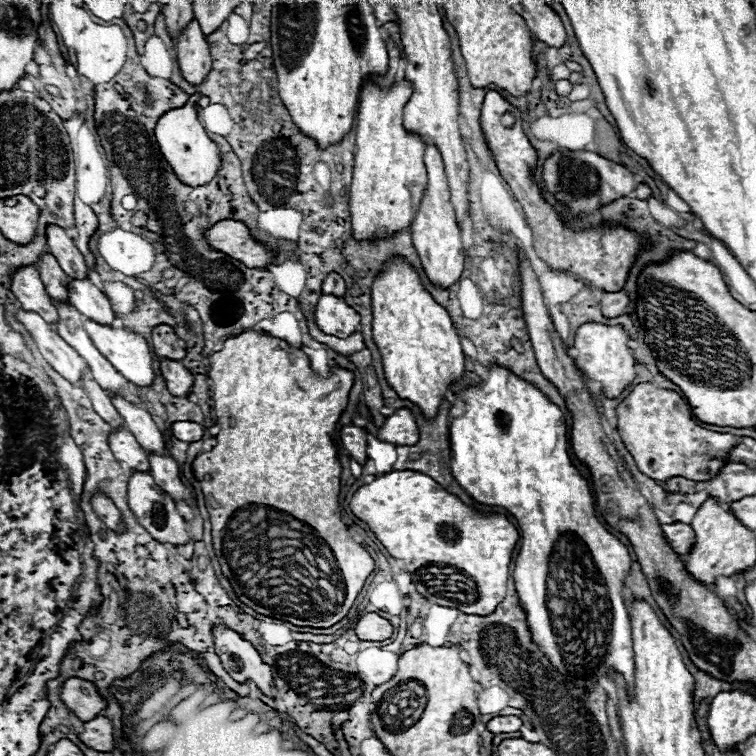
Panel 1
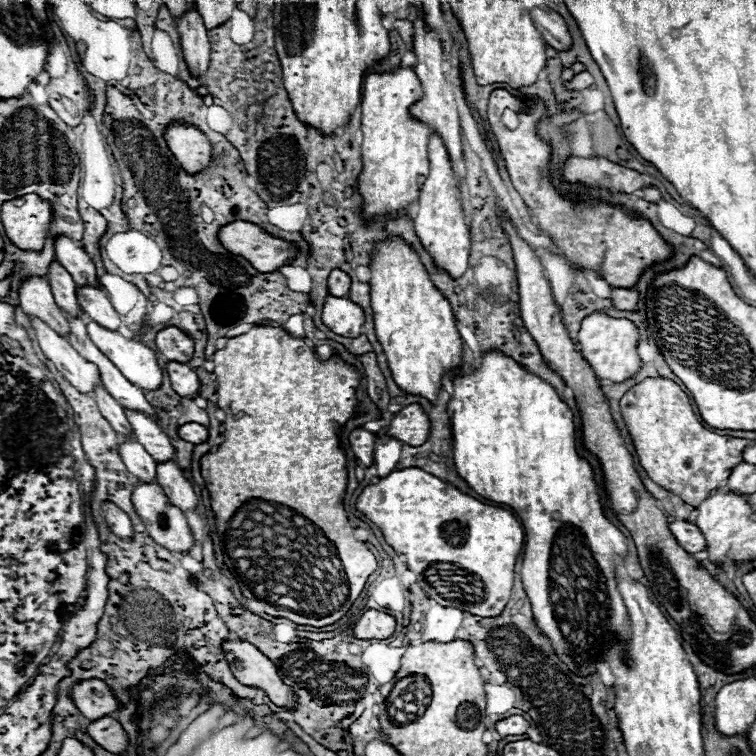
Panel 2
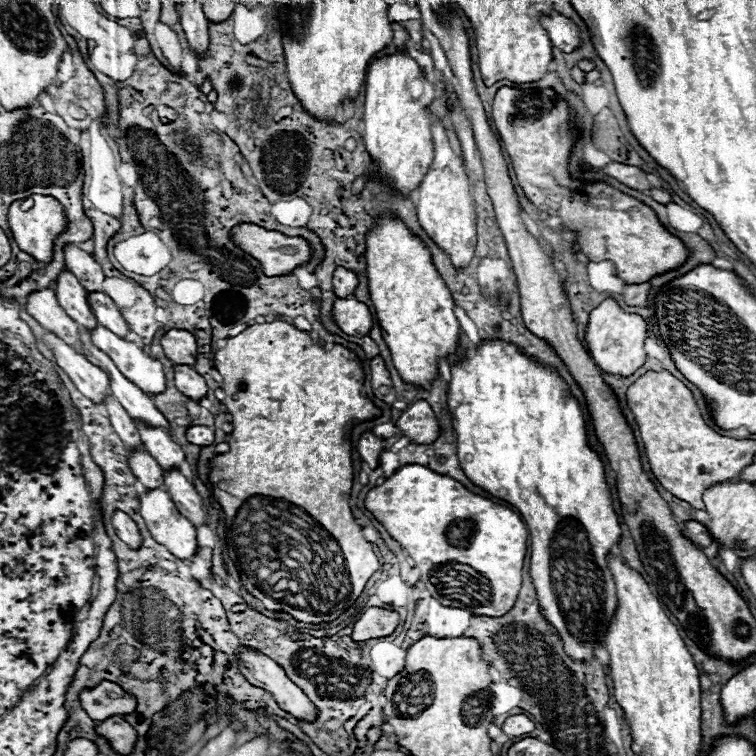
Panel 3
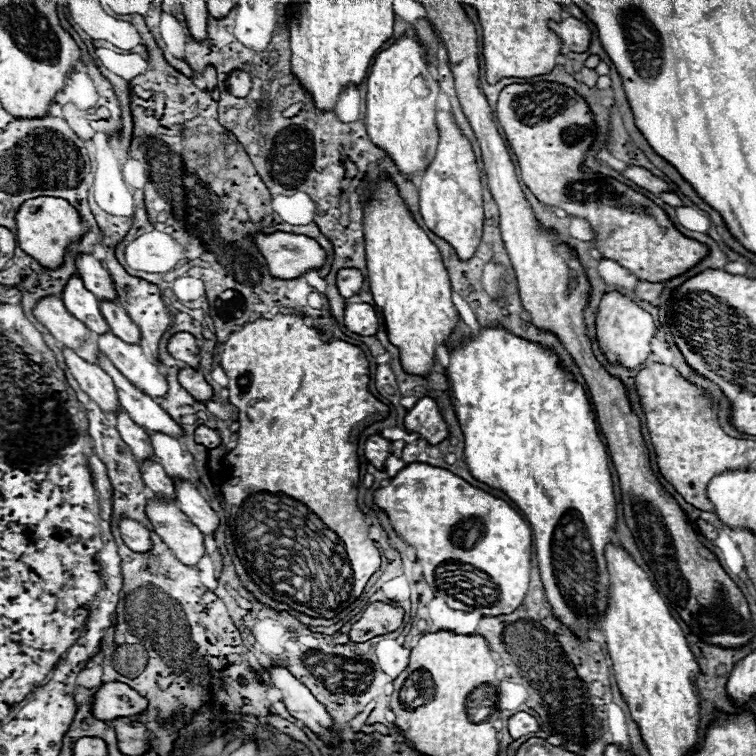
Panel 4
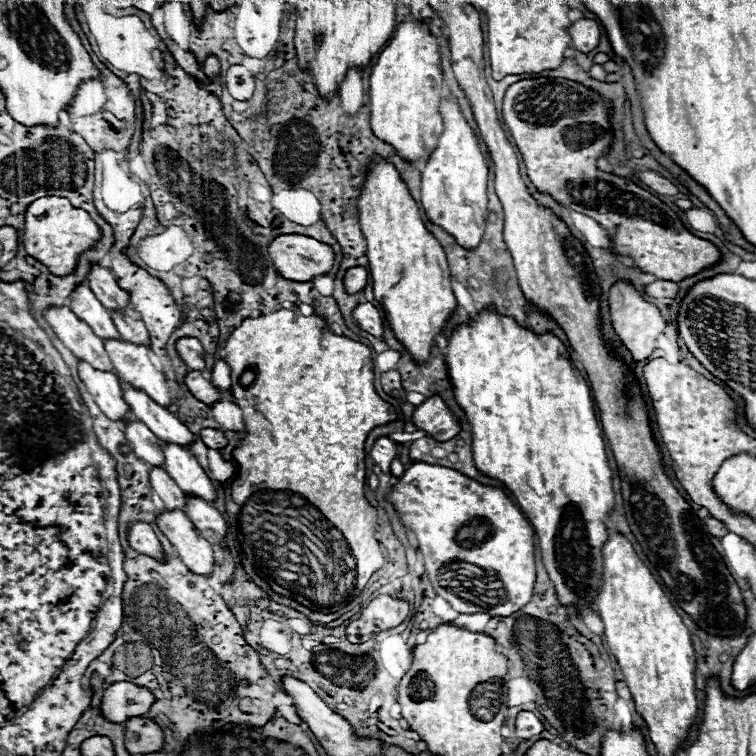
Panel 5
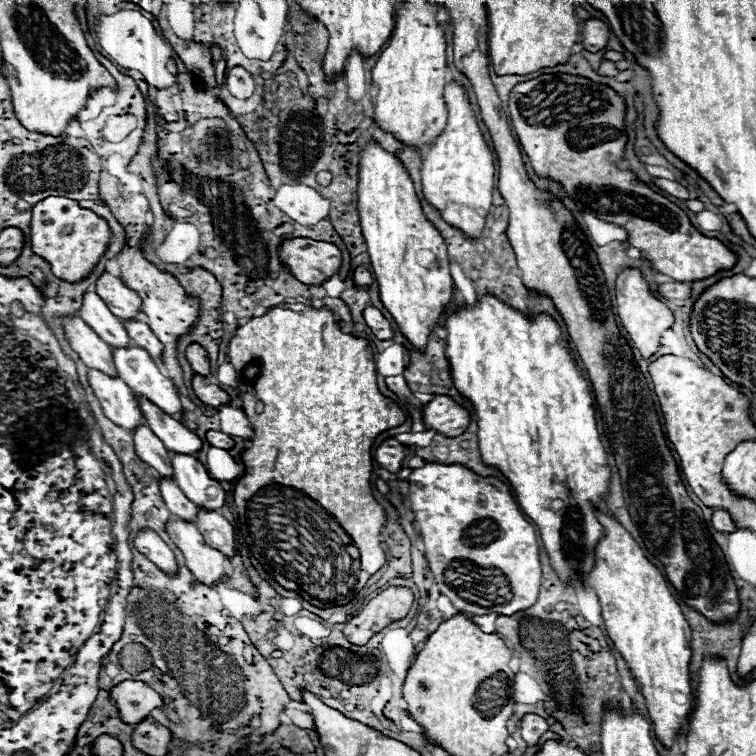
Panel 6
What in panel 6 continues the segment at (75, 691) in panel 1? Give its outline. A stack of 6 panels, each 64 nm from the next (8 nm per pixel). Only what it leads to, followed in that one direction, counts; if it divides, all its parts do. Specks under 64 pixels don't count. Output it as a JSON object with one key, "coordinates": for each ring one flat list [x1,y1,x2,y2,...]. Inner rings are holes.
{"coordinates":[[124,680,120,682,112,692,112,698,118,704,120,716,128,724,142,722,154,708,162,708,164,700,162,696,152,690,146,682,136,680]]}

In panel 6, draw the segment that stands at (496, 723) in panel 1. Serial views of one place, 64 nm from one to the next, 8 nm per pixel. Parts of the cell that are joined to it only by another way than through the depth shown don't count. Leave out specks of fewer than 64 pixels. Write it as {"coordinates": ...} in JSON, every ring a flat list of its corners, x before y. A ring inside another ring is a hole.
{"coordinates":[[526,714,520,722,520,730,522,730,522,738,528,742,528,744,538,744,540,742,540,736,544,732,550,730,548,722,542,718,542,716,536,716,536,714]]}

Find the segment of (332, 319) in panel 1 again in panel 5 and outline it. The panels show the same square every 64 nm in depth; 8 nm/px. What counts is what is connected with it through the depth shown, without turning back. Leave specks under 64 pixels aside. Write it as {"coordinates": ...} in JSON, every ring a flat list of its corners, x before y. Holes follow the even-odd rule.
{"coordinates":[[370,302,360,304,360,306,354,310,354,318,358,320,360,328,366,330,368,334,372,334,372,336,376,336,376,338,382,338,382,336,384,336,384,320,382,320,378,308,374,308]]}

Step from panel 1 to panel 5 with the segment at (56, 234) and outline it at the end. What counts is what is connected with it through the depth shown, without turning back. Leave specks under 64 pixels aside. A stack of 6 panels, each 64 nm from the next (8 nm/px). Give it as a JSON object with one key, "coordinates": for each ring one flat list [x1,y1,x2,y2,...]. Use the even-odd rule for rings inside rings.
{"coordinates":[[92,266,92,272,88,276,90,280,90,288,96,294,96,298,100,298,100,302,104,302,104,306,108,310,120,310,126,312,130,306,130,292,122,290,116,282,116,276,102,268,102,266]]}

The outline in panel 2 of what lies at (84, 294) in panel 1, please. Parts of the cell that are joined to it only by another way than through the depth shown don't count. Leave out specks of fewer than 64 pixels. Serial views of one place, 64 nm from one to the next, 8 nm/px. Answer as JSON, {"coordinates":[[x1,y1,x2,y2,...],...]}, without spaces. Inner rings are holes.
{"coordinates":[[82,286,78,298,80,298,80,308,82,308,94,322,98,322,100,326,104,326,104,328,108,328,108,330,112,330,112,332,118,332,118,330,120,330,122,320,120,320,118,312,114,310,114,306,110,304,108,296,106,296,102,290,90,288,90,286]]}

